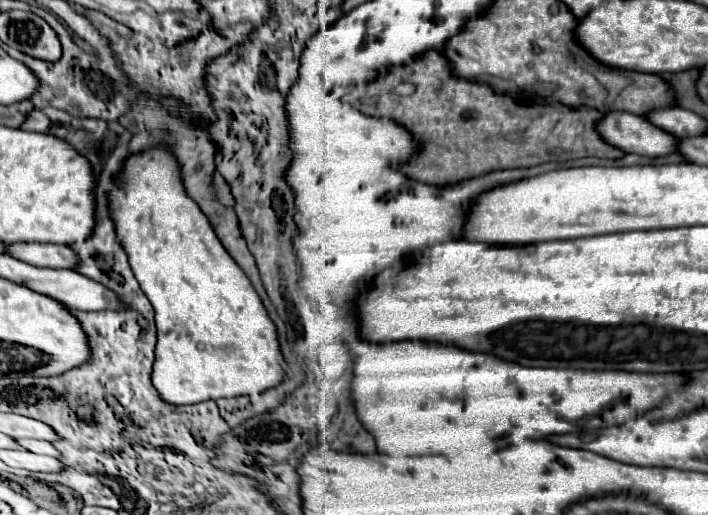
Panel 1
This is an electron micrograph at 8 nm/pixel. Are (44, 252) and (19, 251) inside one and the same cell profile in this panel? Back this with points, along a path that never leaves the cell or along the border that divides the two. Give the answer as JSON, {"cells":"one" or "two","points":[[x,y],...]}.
{"cells":"one","points":[[31,251]]}

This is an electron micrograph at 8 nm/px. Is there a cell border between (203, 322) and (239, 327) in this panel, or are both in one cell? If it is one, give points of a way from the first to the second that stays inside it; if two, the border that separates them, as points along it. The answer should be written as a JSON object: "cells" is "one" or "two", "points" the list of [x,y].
{"cells":"one","points":[[208,324],[223,340],[235,327]]}

